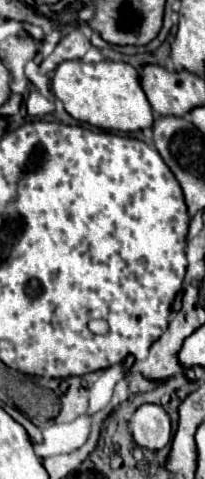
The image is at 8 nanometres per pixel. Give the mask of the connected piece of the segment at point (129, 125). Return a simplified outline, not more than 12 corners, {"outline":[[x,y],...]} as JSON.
{"outline":[[65,61],[51,87],[73,119],[153,125],[129,63]]}

